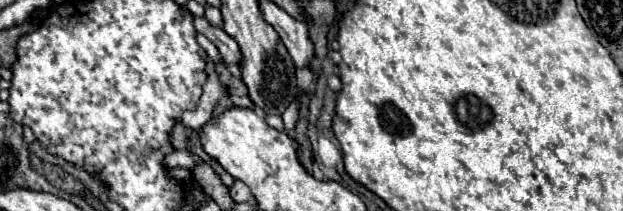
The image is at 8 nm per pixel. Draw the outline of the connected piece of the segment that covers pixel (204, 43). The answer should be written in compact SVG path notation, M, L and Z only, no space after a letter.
M198 34L198 36L196 36L196 40L198 40L198 44L208 52L208 56L210 56L210 58L214 60L214 64L216 64L216 62L218 62L218 58L220 58L218 48L216 48L216 46L206 38L206 36L202 36L202 34Z

